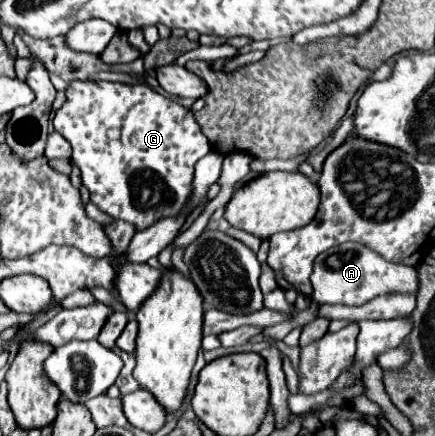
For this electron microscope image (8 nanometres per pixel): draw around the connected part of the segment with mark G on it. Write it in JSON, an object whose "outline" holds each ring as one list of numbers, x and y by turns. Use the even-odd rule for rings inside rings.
{"outline":[[74,79,66,89,66,103,54,111,52,125,72,145,72,161,82,171,82,183,88,187,92,203,114,219,134,223,138,231,162,217,176,215,184,207,192,191,194,165,212,149,190,109,139,83,130,86]]}

